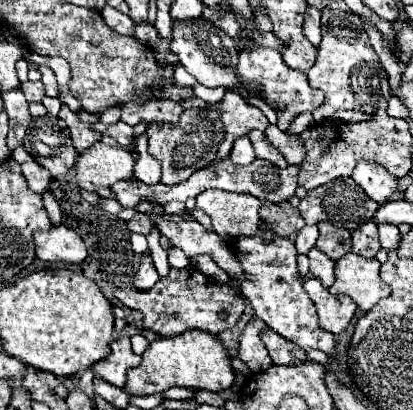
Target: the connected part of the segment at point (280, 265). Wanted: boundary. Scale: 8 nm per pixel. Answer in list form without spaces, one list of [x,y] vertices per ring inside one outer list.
[[[261,221],[259,231],[255,237],[239,237],[231,243],[231,249],[235,251],[237,259],[243,265],[243,271],[251,275],[249,281],[237,281],[239,291],[245,295],[245,299],[253,305],[255,315],[263,319],[269,329],[277,331],[285,339],[293,341],[301,349],[319,349],[327,355],[335,353],[335,337],[319,327],[317,311],[313,301],[303,289],[303,279],[297,273],[297,251],[295,245],[287,237],[279,237],[273,233],[273,243],[263,243],[263,233],[269,231],[267,225]]]

